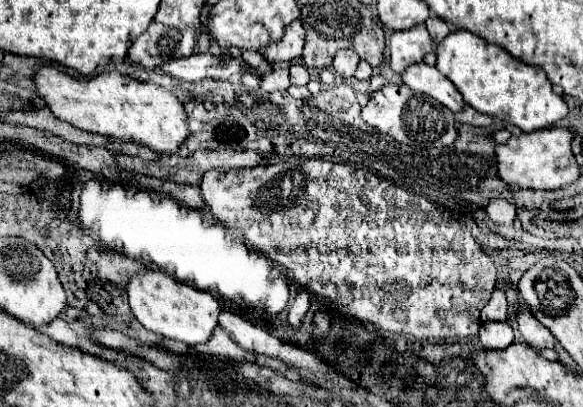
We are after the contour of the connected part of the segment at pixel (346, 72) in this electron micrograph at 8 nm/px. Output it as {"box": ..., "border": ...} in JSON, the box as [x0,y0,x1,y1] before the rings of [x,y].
{"box":[332,49,360,79],"border":[[[342,49],[340,53],[336,53],[332,67],[334,67],[336,75],[348,79],[348,77],[354,75],[358,61],[360,61],[360,57],[356,55],[356,51],[352,51],[352,49]]]}

